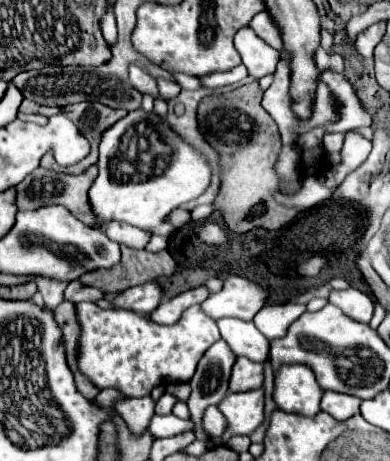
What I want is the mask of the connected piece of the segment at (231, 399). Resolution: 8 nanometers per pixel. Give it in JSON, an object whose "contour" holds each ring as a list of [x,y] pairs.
{"contour":[[[263,389],[229,393],[219,403],[219,409],[229,421],[229,427],[223,433],[223,441],[229,441],[233,435],[251,435],[265,419],[263,407],[265,407]]]}

